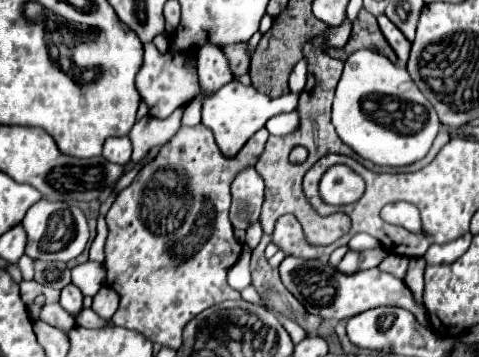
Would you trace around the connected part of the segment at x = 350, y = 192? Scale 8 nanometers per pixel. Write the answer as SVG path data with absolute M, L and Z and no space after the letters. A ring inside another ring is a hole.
M347 165L329 167L319 181L321 198L332 205L345 205L359 201L363 197L363 191L365 191L363 179ZM329 189L339 189L339 200L330 195Z

